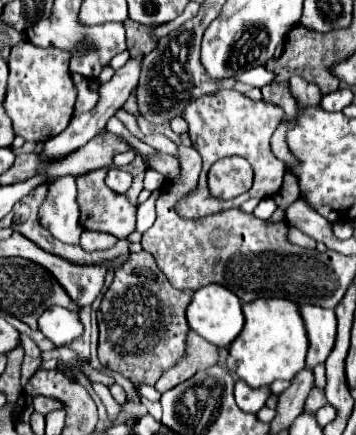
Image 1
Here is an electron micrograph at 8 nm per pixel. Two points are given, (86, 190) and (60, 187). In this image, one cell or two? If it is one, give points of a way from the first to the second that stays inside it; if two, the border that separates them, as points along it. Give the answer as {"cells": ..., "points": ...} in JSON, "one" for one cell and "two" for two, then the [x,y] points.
{"cells":"two","points":[[76,177],[76,201],[80,212],[80,216],[78,217],[78,223],[82,226],[82,229],[84,229],[84,231]]}

